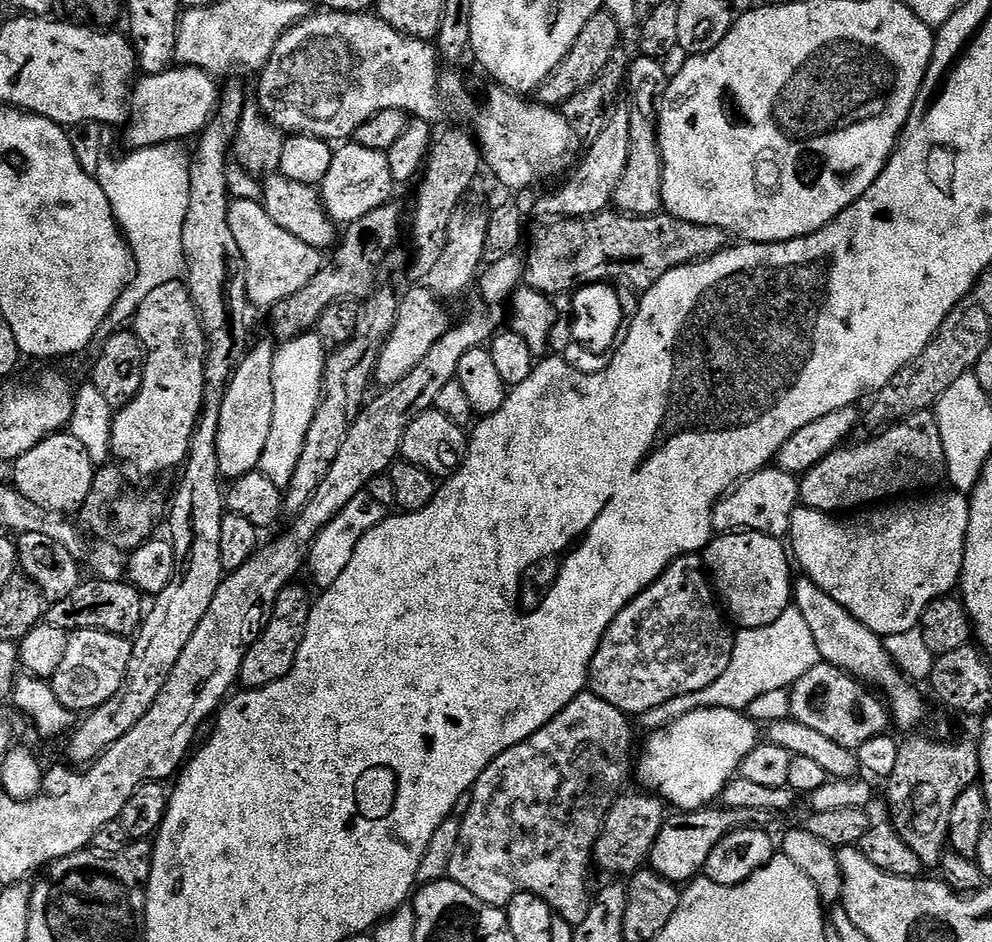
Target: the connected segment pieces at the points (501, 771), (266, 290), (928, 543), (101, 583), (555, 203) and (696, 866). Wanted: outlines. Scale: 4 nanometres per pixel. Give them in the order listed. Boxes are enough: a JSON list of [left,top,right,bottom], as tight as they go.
[[447,690,632,926],[228,199,322,309],[790,494,969,638],[46,579,145,637],[537,115,631,220],[650,806,758,886]]

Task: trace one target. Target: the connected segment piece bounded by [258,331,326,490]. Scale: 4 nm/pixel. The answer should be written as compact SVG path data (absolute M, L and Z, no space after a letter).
M315 331L283 341L277 347L273 360L273 422L258 468L281 490L287 489L290 478L294 478L294 466L298 466L310 422L314 422L314 414L320 405L320 393L324 391L325 363L326 349L322 338Z

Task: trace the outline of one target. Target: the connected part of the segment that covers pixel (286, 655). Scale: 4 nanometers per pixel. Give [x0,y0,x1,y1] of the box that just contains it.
[238,582,312,689]

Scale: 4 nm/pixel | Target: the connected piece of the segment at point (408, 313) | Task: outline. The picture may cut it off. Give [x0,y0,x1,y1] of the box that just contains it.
[374,287,450,389]

